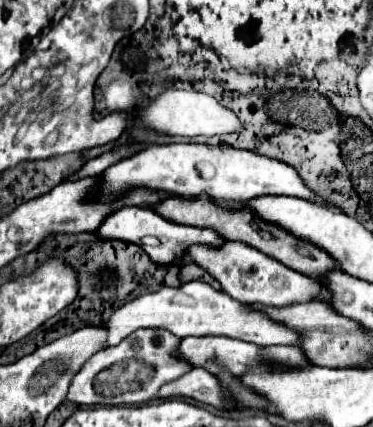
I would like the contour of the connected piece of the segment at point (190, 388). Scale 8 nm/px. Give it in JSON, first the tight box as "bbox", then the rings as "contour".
{"bbox":[159,368,225,410],"contour":[[[193,368],[193,372],[181,376],[175,382],[169,382],[159,390],[159,398],[171,398],[171,396],[187,396],[197,402],[225,410],[225,396],[221,396],[221,382],[205,368]]]}

